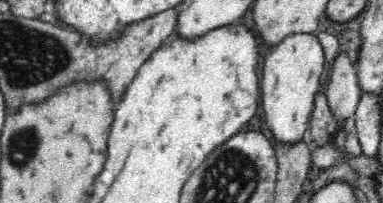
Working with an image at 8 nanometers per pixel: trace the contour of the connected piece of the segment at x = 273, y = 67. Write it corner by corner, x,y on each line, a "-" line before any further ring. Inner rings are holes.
292,32
265,50
261,81
262,118
276,140
286,143
303,141
315,107
316,93
320,91
324,65
324,47
312,32

